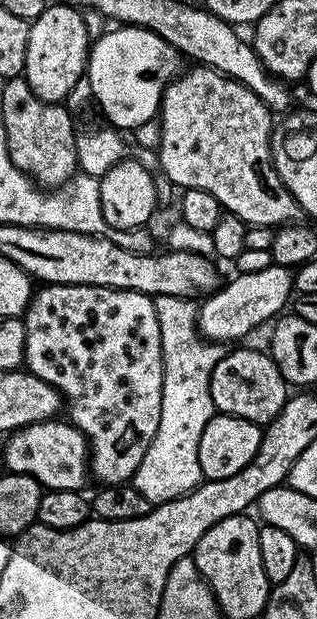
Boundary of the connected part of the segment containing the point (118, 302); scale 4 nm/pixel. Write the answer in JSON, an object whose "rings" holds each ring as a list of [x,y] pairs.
{"rings":[[[46,284],[42,291],[35,293],[30,299],[24,315],[26,324],[26,360],[25,369],[31,374],[40,376],[48,384],[52,384],[64,399],[64,410],[68,415],[71,426],[75,426],[86,438],[86,445],[90,447],[89,469],[99,478],[99,483],[108,486],[120,486],[133,479],[136,468],[140,468],[140,460],[144,460],[144,452],[148,452],[148,444],[156,436],[156,428],[160,424],[160,400],[162,399],[162,385],[164,372],[162,371],[162,349],[160,348],[160,324],[156,320],[159,307],[155,299],[148,294],[132,292],[131,290],[117,290],[107,286],[55,286]]]}

